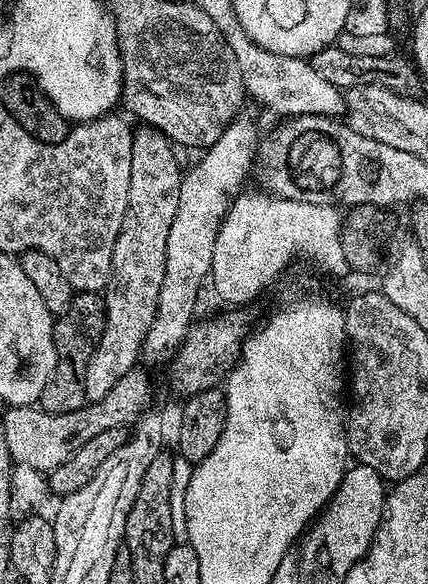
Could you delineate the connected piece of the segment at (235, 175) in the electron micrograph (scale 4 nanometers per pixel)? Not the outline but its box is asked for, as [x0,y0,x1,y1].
[143,116,259,363]

